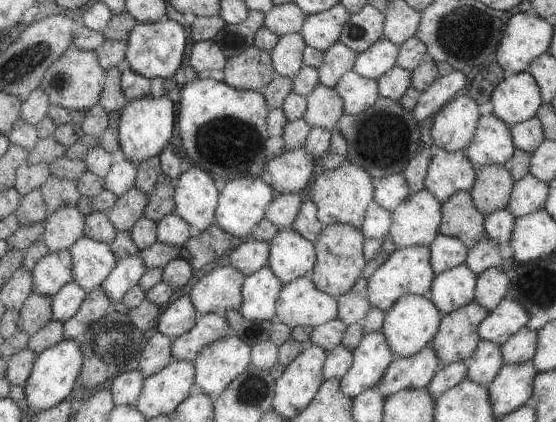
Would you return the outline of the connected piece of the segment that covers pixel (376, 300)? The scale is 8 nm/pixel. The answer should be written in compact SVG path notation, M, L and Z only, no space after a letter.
M427 246L396 248L366 279L365 294L368 303L371 307L386 311L400 296L406 294L423 296L435 276L429 261Z

